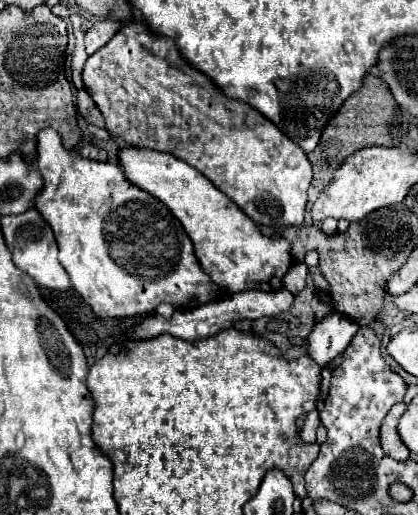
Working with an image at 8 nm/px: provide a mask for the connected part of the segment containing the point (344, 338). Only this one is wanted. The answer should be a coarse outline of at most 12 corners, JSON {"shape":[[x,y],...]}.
{"shape":[[339,312],[313,322],[307,352],[323,368],[359,324]]}

